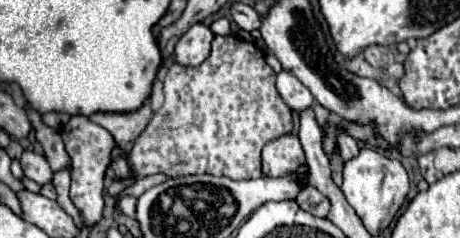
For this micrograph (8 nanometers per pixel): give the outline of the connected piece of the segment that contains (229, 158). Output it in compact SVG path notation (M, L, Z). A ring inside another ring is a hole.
M214 36L212 40L212 50L210 50L210 56L196 68L188 68L188 66L178 66L178 64L170 64L166 74L164 74L164 104L160 110L154 112L152 120L148 122L148 126L142 130L142 134L134 140L134 146L130 152L124 152L120 146L114 146L112 148L112 154L110 154L110 164L106 168L106 176L110 180L130 180L132 176L136 178L144 178L144 176L152 176L152 174L166 174L168 178L182 178L182 176L188 176L188 174L212 174L212 176L228 176L232 180L246 180L246 178L260 178L262 176L262 170L260 170L260 150L264 148L266 142L272 142L284 134L292 134L292 112L290 108L282 102L276 86L274 86L274 70L266 64L264 60L264 52L252 44L252 42L246 42L238 36Z

